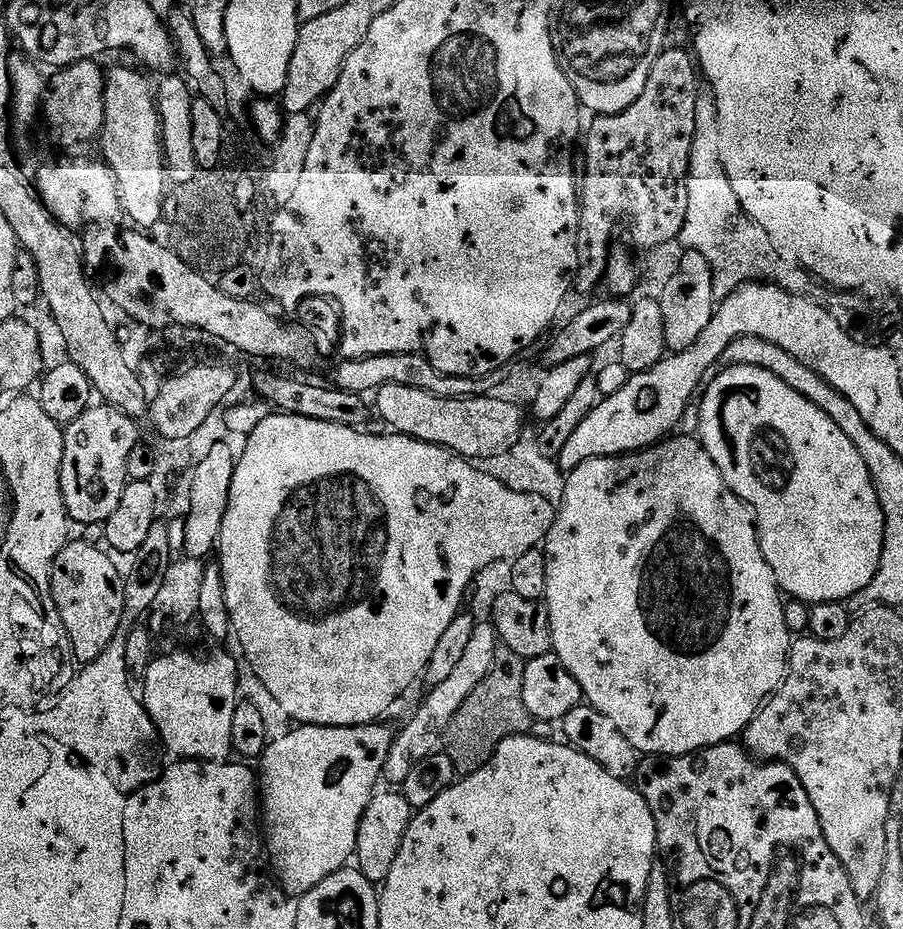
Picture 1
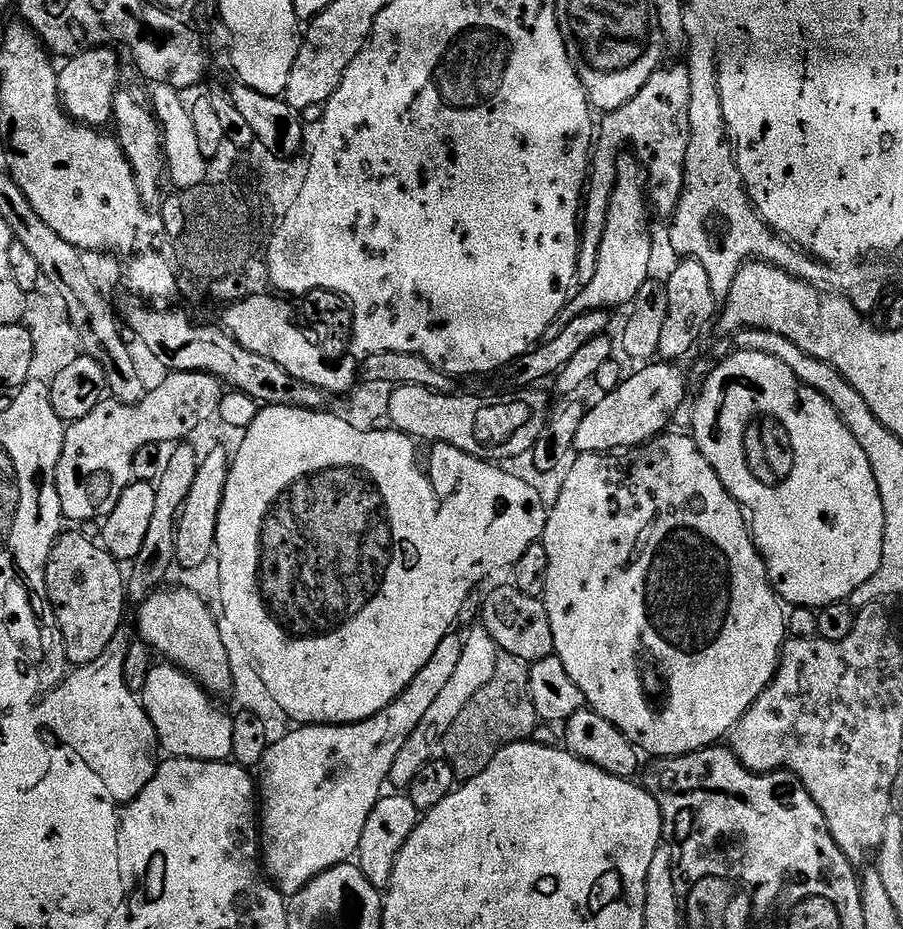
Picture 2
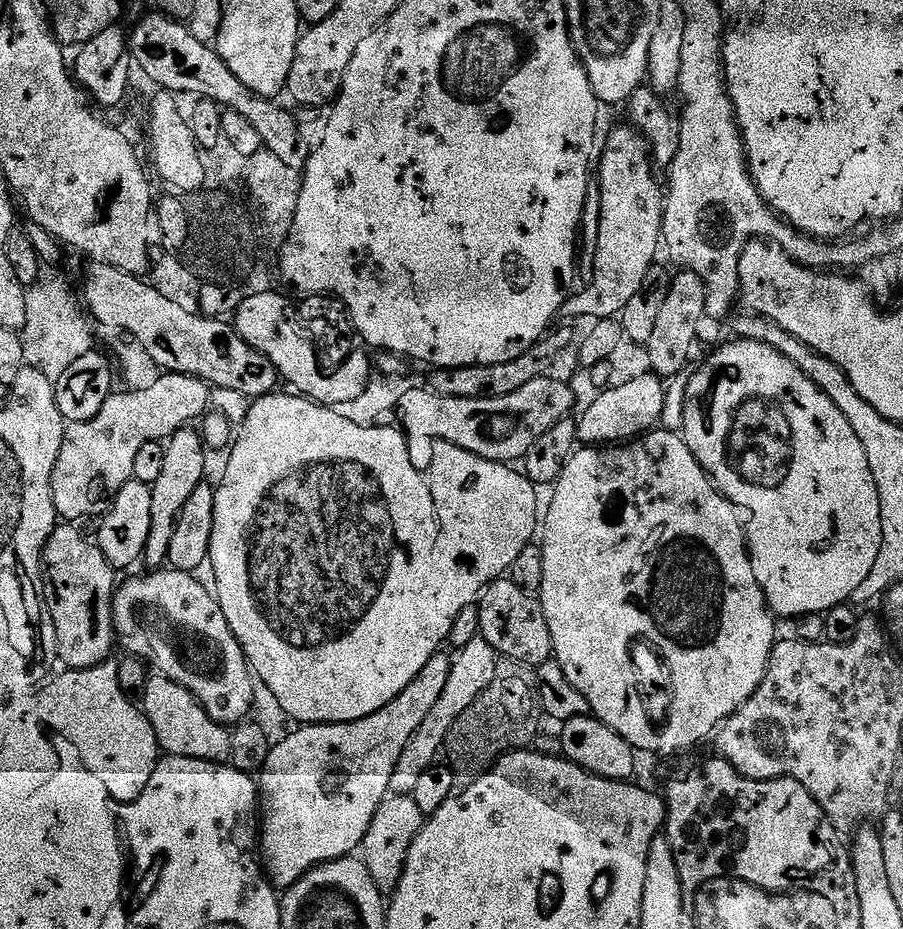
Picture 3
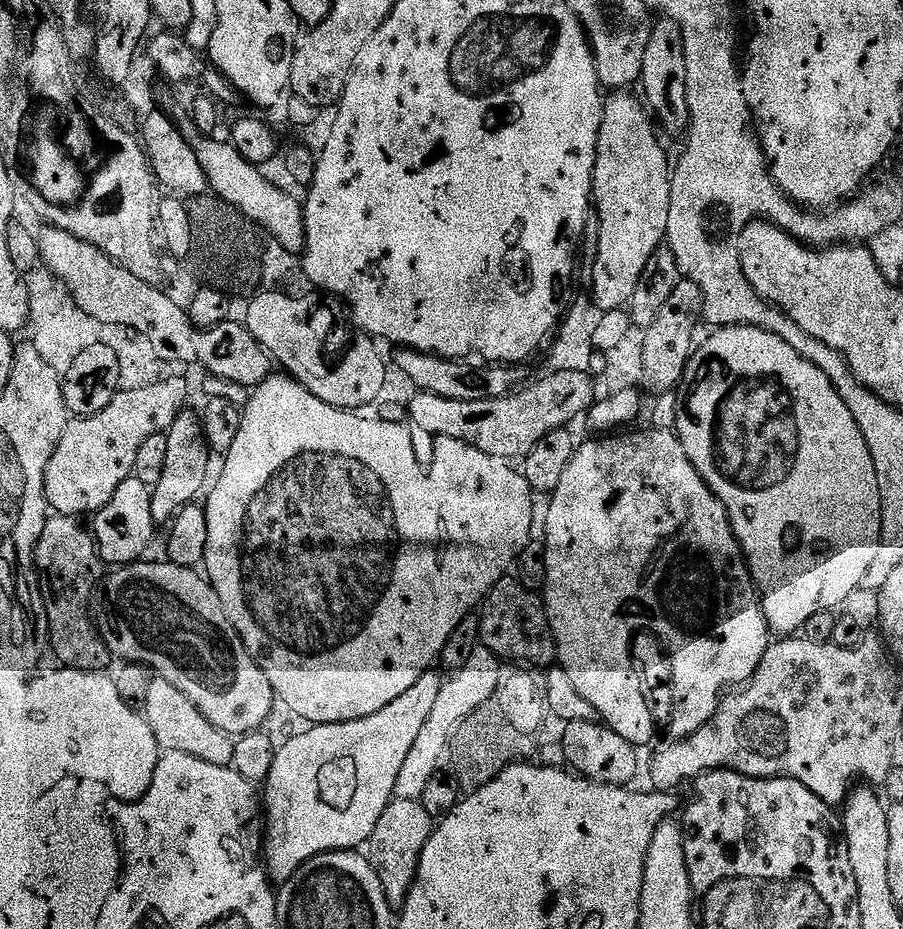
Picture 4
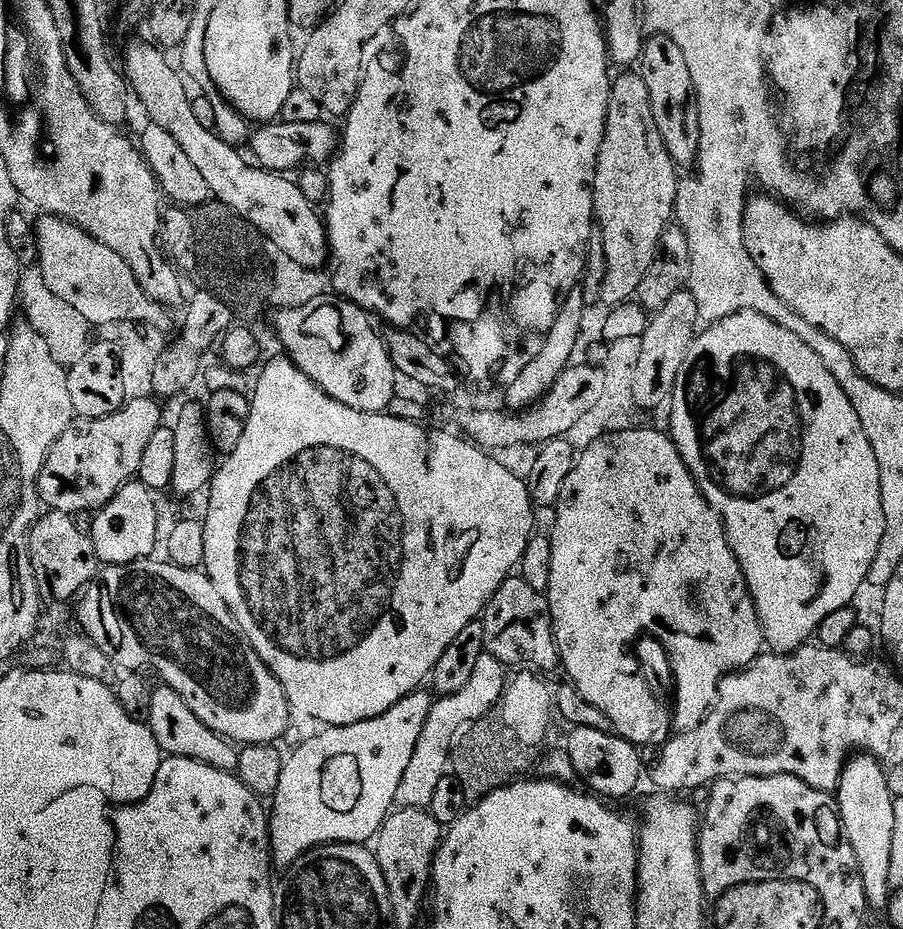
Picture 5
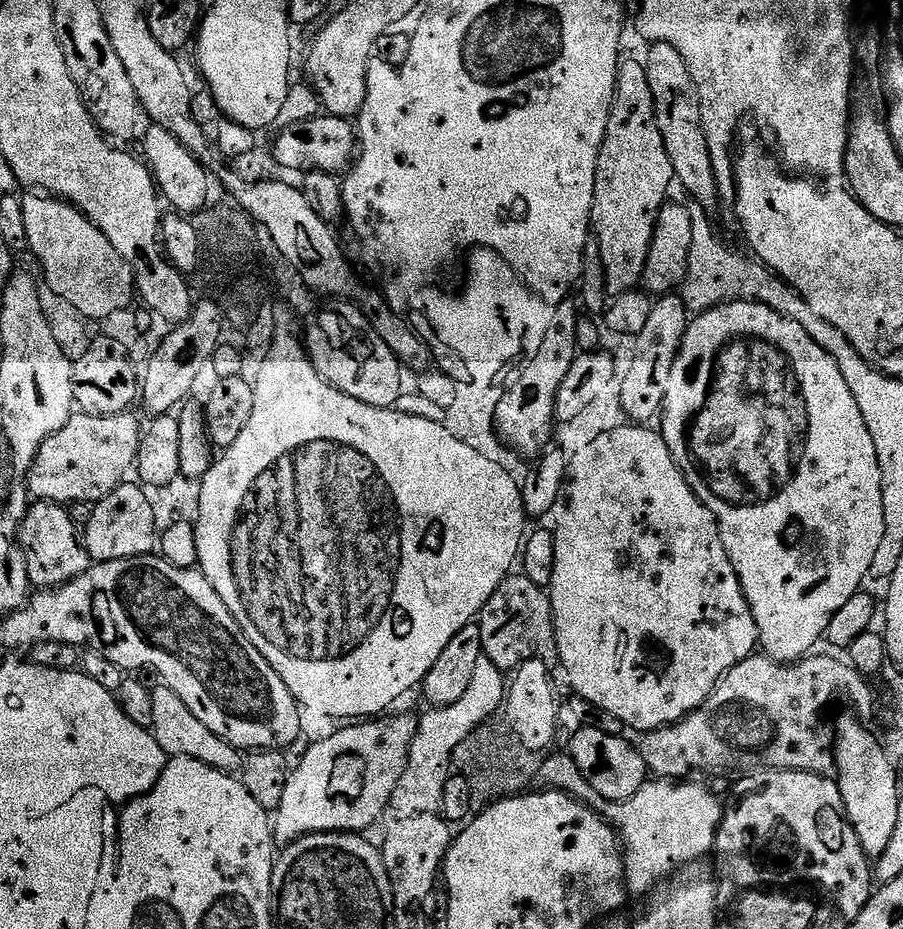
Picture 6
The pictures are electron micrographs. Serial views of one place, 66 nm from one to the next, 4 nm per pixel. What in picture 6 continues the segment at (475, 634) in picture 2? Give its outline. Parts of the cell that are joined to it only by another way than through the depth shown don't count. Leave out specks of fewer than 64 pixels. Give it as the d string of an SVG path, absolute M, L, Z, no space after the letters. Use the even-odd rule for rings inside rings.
M481 654L474 665L474 677L470 680L466 694L462 694L462 698L458 698L458 702L450 706L432 708L424 717L419 717L416 736L408 751L408 765L404 767L392 795L393 809L404 807L403 811L408 814L434 814L439 811L442 790L445 789L445 782L448 781L452 770L456 747L478 725L497 712L506 691L507 683L503 669L494 666L494 662L490 662Z

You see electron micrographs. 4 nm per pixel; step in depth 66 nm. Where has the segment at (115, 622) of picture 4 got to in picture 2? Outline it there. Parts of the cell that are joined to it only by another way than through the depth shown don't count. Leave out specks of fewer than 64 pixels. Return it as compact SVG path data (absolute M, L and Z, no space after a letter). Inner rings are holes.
M188 588L164 591L153 592L139 605L140 613L134 618L139 639L147 644L157 657L163 658L173 668L181 668L187 676L194 677L210 694L231 693L234 688L234 660L233 657L228 657L228 648L224 645L223 634L220 633L221 621L218 616L216 621L216 616L208 609L207 602Z

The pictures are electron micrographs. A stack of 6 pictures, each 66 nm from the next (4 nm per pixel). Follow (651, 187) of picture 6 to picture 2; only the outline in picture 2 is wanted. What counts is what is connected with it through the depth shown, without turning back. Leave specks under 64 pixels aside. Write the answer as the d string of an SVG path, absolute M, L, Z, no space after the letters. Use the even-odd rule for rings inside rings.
M621 155L616 162L616 180L608 203L594 278L581 287L560 311L555 322L557 329L564 328L573 318L585 312L623 309L630 298L634 298L634 294L638 294L638 290L648 283L648 271L652 268L652 224L648 221L648 212L650 216L650 201L641 165L631 155Z

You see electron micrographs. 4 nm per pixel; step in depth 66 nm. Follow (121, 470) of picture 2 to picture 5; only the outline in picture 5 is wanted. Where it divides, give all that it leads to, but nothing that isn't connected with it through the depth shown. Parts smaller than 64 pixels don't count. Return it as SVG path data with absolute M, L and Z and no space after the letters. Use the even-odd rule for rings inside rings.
M156 398L129 399L122 408L106 417L73 423L62 438L54 442L42 466L36 483L41 501L49 509L69 514L92 514L105 508L123 484L129 483L139 473L142 454L154 430L162 426L159 403L161 401Z

